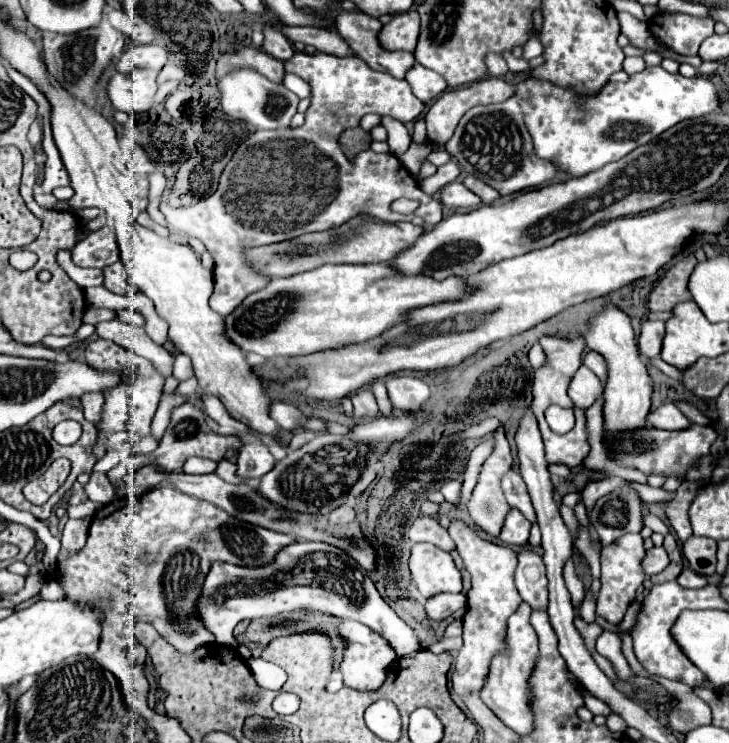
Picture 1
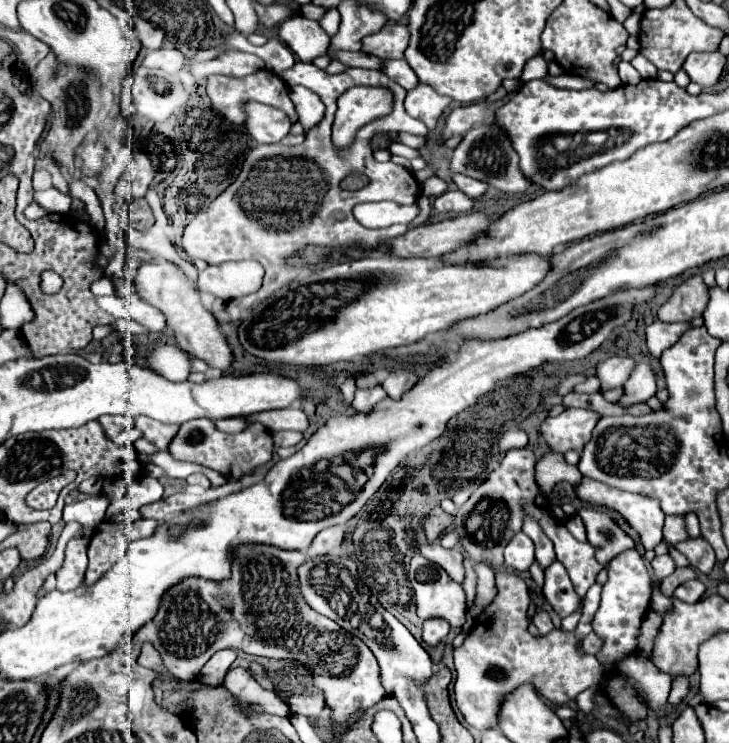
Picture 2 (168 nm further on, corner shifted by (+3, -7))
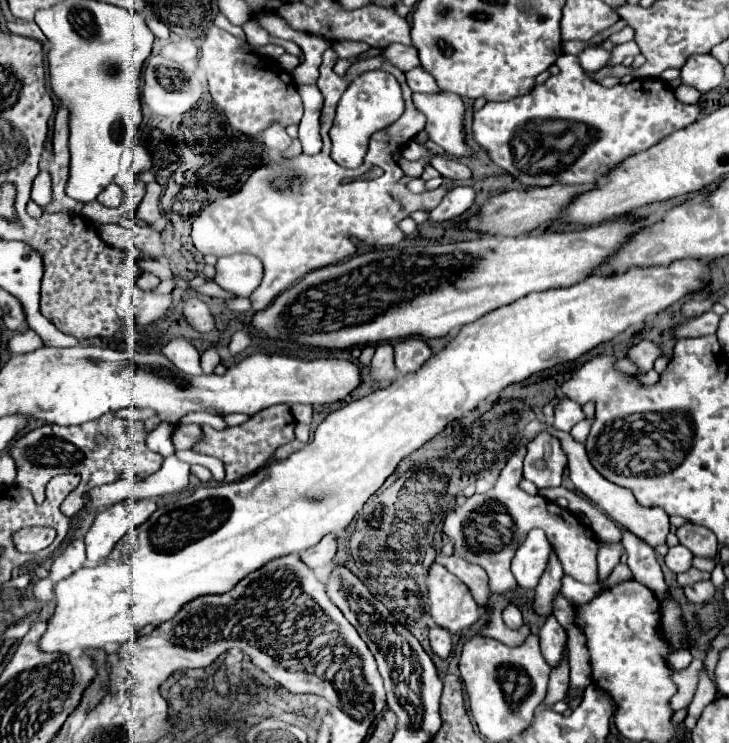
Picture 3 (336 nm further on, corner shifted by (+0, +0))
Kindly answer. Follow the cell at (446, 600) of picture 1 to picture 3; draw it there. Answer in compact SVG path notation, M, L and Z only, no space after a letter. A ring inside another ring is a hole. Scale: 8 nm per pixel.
M431 628L429 632L429 642L431 642L431 650L433 654L437 654L439 658L447 660L449 654L451 654L451 648L453 648L453 642L451 642L451 636L449 632L445 632L445 628Z

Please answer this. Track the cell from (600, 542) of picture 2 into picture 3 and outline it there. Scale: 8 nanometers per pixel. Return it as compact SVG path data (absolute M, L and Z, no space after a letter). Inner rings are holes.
M605 544L605 546L599 548L599 556L597 556L597 562L599 562L597 578L601 582L605 582L609 578L609 574L613 572L613 568L619 564L619 558L621 558L623 552L625 552L623 544Z

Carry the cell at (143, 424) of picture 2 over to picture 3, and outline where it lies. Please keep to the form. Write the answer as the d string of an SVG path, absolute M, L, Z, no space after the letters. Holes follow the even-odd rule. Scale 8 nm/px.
M179 424L175 434L173 434L173 444L175 450L191 450L203 436L201 436L201 426L197 424Z

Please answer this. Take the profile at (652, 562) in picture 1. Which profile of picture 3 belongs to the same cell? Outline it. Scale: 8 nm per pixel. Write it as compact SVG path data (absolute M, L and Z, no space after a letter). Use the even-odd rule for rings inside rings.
M675 546L675 548L669 548L669 552L667 552L667 556L665 556L665 564L675 572L675 574L679 574L679 572L687 572L691 566L693 566L693 552L691 550L687 550L685 546Z

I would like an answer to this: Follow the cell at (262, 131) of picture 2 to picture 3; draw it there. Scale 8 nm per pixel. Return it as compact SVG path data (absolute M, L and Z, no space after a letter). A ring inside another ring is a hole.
M273 124L271 128L267 128L263 132L263 142L265 142L267 148L279 150L279 152L283 152L283 150L287 150L291 146L291 138L287 136L285 128L281 128L279 124Z

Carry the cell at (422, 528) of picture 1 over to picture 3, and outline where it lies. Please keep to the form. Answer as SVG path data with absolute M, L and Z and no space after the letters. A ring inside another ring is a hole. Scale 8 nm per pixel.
M437 554L435 558L437 564L445 566L451 574L455 574L463 584L467 584L467 588L471 590L475 602L485 608L487 606L487 600L491 596L491 590L489 590L489 578L485 574L485 570L477 564L469 564L465 560L461 560L457 554L453 556L445 556L445 554Z

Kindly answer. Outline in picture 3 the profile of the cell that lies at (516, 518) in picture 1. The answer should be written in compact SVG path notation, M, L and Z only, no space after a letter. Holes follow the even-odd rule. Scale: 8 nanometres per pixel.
M541 530L529 532L525 544L521 544L511 562L511 572L521 588L535 588L539 584L539 578L547 568L549 554L551 544L545 538L545 532Z

